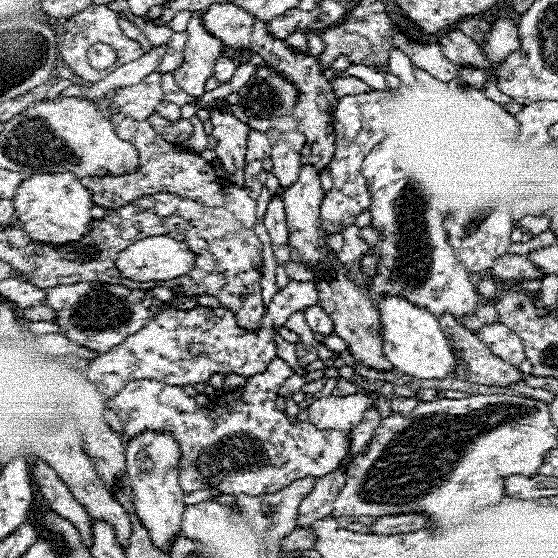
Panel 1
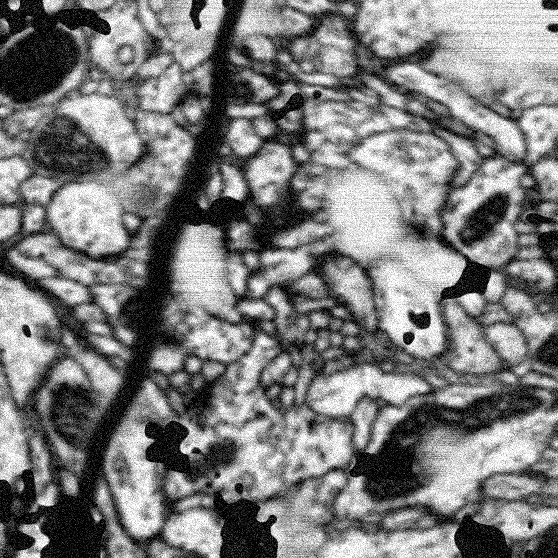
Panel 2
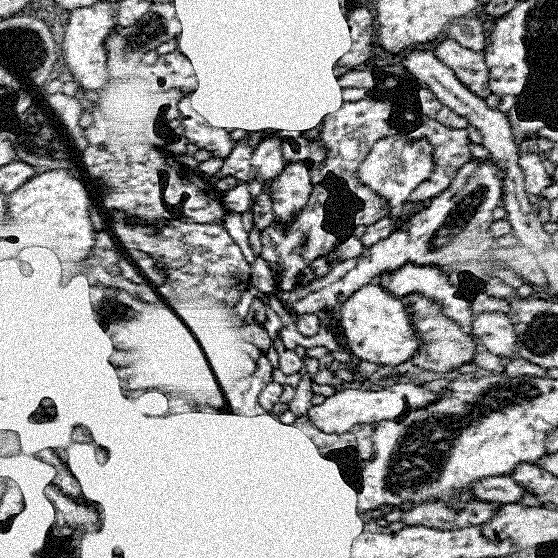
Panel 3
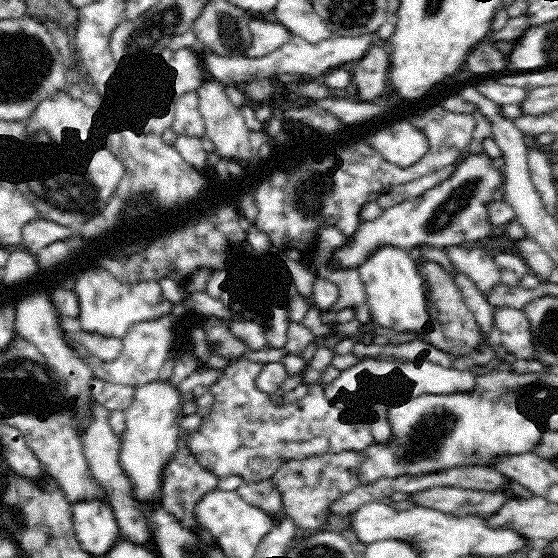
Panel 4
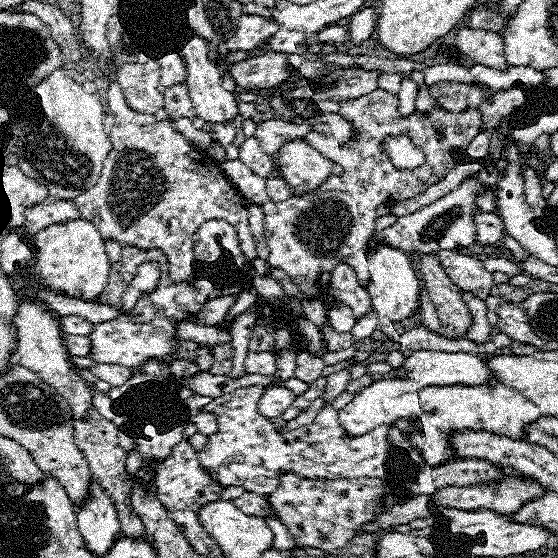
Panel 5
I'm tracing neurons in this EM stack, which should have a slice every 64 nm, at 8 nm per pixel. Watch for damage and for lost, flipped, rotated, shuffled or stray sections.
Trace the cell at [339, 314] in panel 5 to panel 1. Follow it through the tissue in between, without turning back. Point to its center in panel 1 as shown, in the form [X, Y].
[319, 321]

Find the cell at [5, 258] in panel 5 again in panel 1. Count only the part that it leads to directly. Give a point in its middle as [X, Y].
[4, 211]

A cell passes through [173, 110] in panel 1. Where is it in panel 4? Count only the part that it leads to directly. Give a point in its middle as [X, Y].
[192, 150]

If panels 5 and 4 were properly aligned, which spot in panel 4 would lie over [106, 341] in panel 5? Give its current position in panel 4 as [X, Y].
[98, 304]

